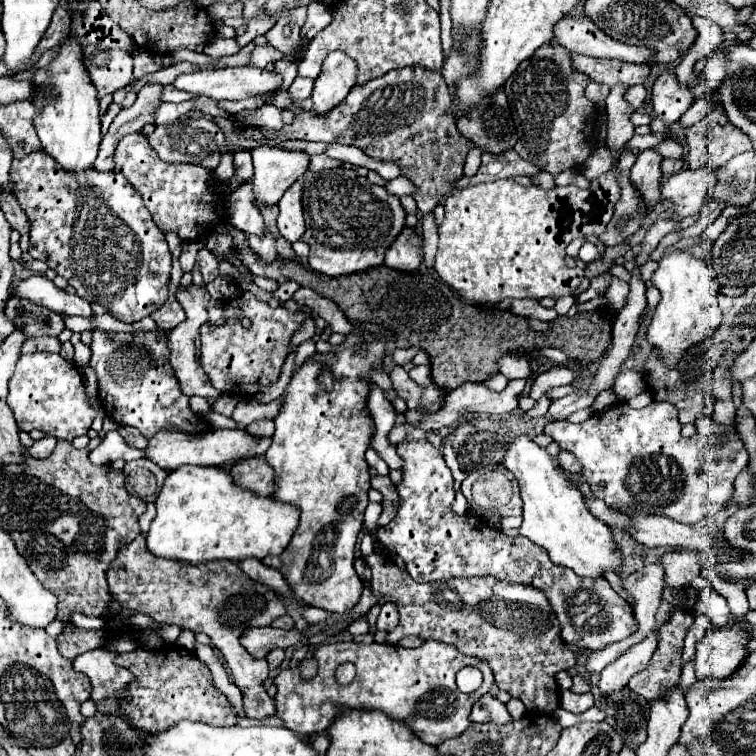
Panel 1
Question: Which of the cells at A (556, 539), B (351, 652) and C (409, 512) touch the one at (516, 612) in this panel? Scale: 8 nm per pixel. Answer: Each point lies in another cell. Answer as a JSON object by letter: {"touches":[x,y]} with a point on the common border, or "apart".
{"A":"apart","B":{"touches":[466,655]},"C":{"touches":[502,580]}}

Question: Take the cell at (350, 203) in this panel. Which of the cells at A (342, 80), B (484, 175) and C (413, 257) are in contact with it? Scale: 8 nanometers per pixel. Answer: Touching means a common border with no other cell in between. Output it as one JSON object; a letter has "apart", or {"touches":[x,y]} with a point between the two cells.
{"A":"apart","B":"apart","C":{"touches":[392,243]}}

